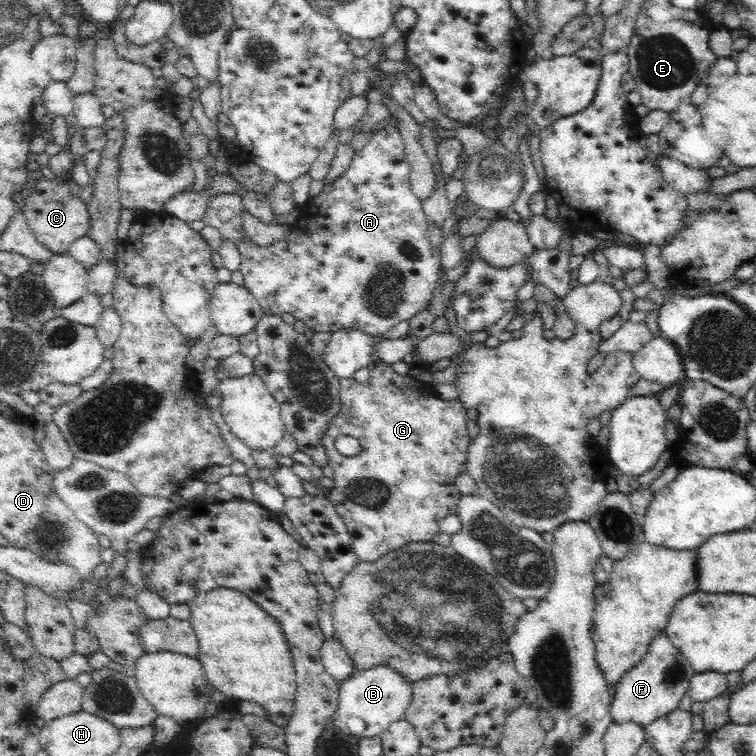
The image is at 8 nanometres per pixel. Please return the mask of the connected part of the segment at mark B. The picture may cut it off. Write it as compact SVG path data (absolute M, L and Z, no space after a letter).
M379 665L369 670L355 671L339 682L339 705L332 723L344 734L356 734L362 739L379 736L392 722L405 718L412 697L412 682L392 667Z

